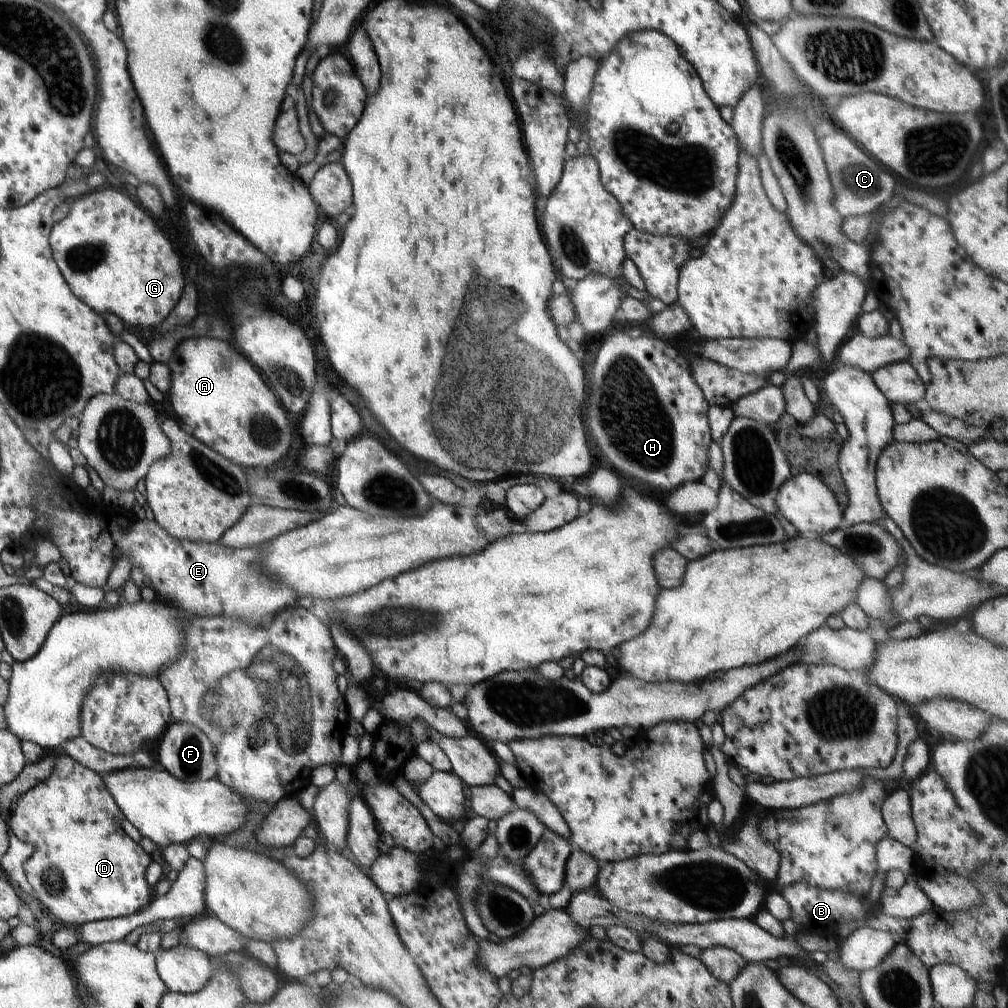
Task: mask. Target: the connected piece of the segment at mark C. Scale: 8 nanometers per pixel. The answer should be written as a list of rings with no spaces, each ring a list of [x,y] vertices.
[[[837,128],[836,134],[819,139],[819,145],[833,186],[833,205],[843,219],[874,213],[895,196],[896,182],[892,174],[888,174],[881,163],[868,155],[846,132]]]

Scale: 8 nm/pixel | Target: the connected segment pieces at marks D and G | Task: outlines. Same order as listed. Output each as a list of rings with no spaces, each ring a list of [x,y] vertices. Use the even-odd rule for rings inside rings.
[[[67,754],[58,756],[52,774],[25,792],[16,802],[14,810],[10,811],[10,830],[32,848],[31,855],[23,862],[25,876],[45,914],[55,923],[60,926],[83,925],[92,921],[125,917],[142,910],[154,898],[155,887],[148,885],[144,878],[152,858],[118,824],[124,818],[108,792],[103,776],[82,766]]]
[[[107,185],[70,199],[70,204],[66,218],[53,224],[49,243],[57,267],[74,296],[101,316],[105,313],[119,316],[130,328],[159,326],[180,300],[184,288],[184,274],[180,266],[182,254],[178,246],[172,244],[152,215],[123,188],[114,189]]]

